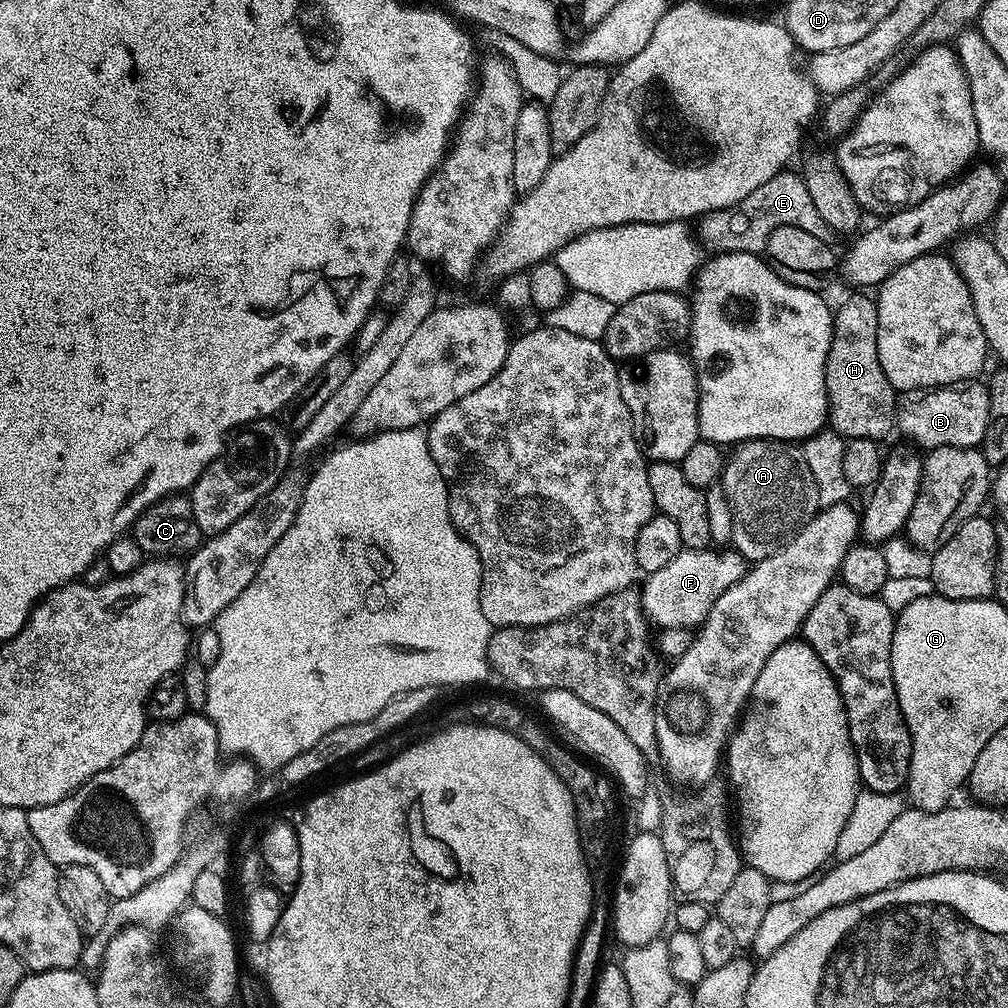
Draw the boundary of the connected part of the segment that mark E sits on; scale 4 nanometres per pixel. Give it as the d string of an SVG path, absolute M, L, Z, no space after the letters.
M792 170L782 171L774 178L770 178L770 182L758 186L754 194L746 194L742 202L699 217L696 226L694 232L698 237L699 247L704 250L709 248L709 253L712 254L722 252L763 253L770 234L774 234L778 226L796 226L798 230L806 230L806 234L814 234L814 238L823 240L828 240L830 236L826 222L818 218L818 210L814 210L814 202L810 202L810 194L804 185L803 175L795 176Z

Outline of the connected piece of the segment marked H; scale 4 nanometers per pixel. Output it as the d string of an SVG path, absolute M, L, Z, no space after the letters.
M860 294L835 309L832 318L832 341L830 354L826 358L826 394L828 395L828 424L831 431L844 437L845 441L854 438L870 438L883 441L888 431L893 431L896 422L898 393L890 386L886 374L882 374L882 362L878 362L878 310L875 299L868 294Z

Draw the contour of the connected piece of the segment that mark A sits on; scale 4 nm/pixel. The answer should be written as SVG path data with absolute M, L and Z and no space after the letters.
M745 440L735 445L724 462L722 485L733 518L733 538L731 547L748 562L770 558L785 542L791 538L806 522L810 522L820 511L818 486L810 466L806 466L803 447L782 440Z

